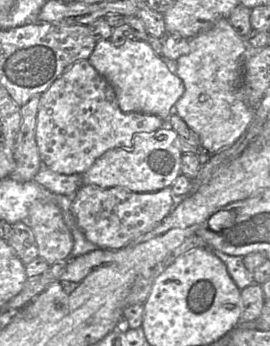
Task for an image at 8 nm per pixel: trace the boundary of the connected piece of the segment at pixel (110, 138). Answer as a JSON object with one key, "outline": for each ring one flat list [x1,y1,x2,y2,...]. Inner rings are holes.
{"outline":[[86,60,75,62,40,95,36,143,41,160,60,174,83,174,106,151,130,148,133,138,162,129,164,120,141,112,123,112,112,85]]}

